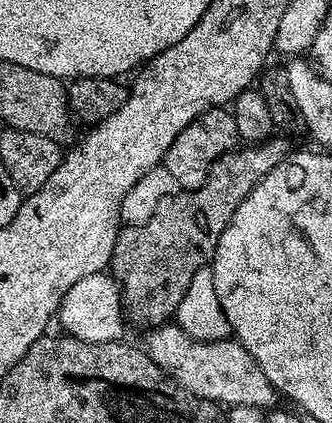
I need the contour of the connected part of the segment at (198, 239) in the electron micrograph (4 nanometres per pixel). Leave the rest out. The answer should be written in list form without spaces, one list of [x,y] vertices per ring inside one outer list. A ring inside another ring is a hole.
[[[273,135],[264,143],[230,150],[213,162],[209,177],[201,188],[194,191],[177,190],[163,197],[148,222],[129,228],[127,234],[126,231],[119,234],[110,269],[114,279],[122,286],[127,316],[131,316],[143,331],[165,326],[175,316],[182,299],[197,280],[200,267],[205,266],[218,236],[221,235],[221,227],[230,223],[236,209],[250,198],[252,189],[261,183],[263,177],[289,160],[287,157],[293,149],[294,145],[288,138]]]

